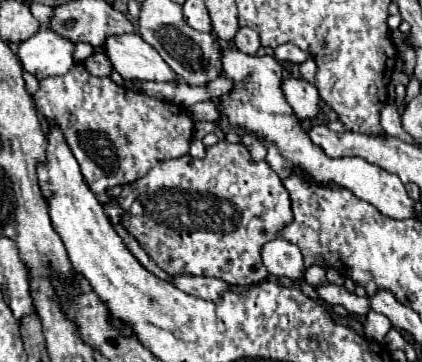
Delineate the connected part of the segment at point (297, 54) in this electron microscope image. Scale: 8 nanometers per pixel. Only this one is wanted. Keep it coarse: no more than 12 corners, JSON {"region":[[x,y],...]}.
{"region":[[281,44],[275,50],[277,60],[305,62],[311,58],[295,44]]}

